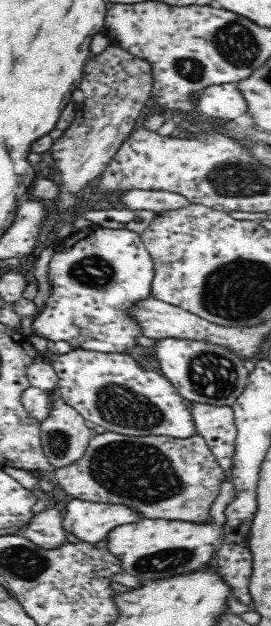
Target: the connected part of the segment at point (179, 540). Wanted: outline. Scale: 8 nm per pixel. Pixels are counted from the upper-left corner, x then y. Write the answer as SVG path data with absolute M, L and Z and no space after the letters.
M229 478L221 484L219 496L211 504L211 520L207 522L185 522L184 520L141 518L129 524L122 524L107 536L107 551L119 559L121 569L137 576L140 581L150 581L187 574L203 568L212 560L213 554L222 546L221 527L226 521L224 513L227 504L235 500L235 487Z

